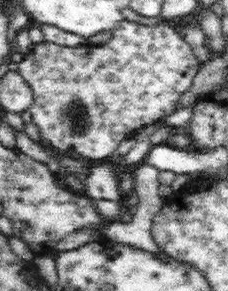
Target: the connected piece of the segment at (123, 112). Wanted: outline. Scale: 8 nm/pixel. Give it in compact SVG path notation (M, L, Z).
M122 19L105 44L73 47L48 41L35 44L18 63L17 72L32 87L34 104L28 109L45 144L68 156L99 162L117 155L120 142L133 138L142 128L176 114L199 68L193 48L176 30L175 23L161 21L149 26Z

